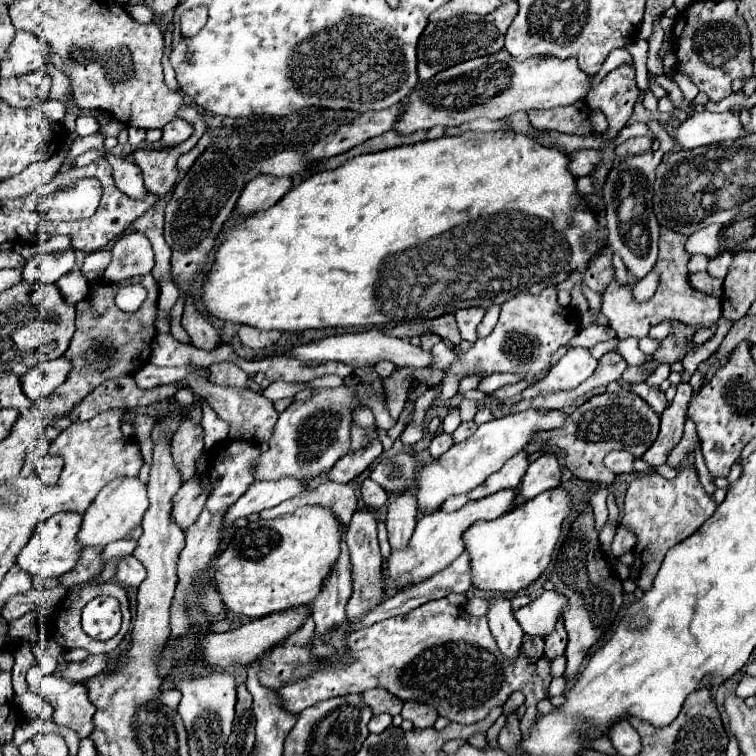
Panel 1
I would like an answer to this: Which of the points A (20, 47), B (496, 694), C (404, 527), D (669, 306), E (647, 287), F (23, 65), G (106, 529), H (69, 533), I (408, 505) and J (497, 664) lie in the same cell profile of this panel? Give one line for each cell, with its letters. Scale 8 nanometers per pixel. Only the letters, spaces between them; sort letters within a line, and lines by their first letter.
A F
B J
C I
D
E
G
H

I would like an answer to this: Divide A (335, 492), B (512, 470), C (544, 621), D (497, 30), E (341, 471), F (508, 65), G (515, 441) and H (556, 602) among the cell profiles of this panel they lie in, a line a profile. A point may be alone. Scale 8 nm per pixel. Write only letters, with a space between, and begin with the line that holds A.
A
B
C H
D
E
F
G

